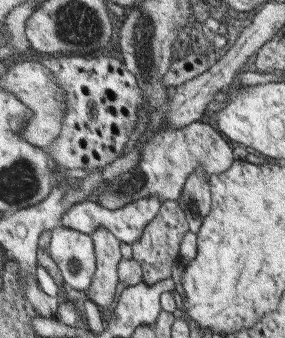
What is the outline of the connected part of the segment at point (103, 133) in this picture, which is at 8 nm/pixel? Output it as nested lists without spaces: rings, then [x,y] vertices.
[[[41,54],[39,62],[51,70],[67,97],[62,133],[49,148],[47,155],[62,170],[94,170],[110,166],[125,151],[131,127],[135,125],[139,105],[145,105],[145,90],[134,72],[125,69],[119,59],[99,54]]]

